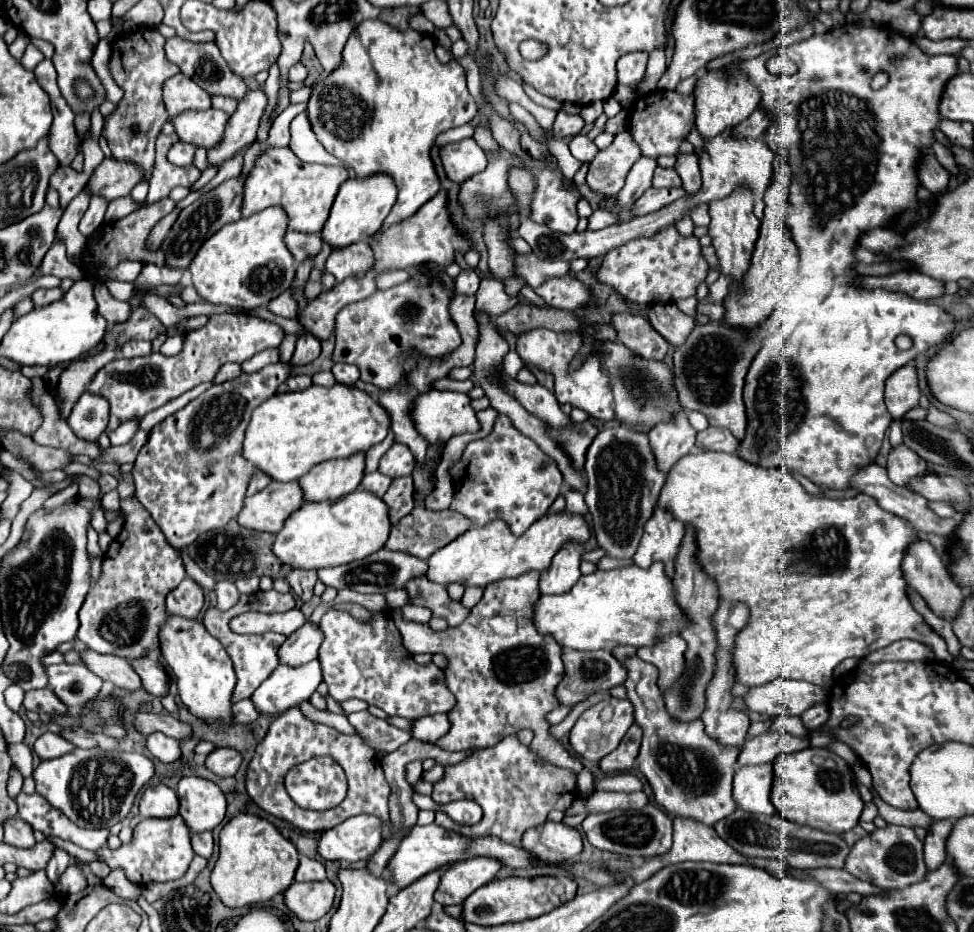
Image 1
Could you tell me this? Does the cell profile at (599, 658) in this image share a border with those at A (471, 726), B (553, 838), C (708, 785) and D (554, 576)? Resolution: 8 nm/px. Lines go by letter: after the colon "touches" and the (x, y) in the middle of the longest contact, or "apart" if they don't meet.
A: touches (561, 680)
B: apart
C: touches (627, 673)
D: apart

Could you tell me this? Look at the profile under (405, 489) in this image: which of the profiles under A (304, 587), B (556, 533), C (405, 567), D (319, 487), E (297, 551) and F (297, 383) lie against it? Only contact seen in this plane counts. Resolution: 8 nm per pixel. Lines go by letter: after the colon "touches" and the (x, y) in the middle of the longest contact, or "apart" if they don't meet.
A: apart
B: apart
C: apart
D: apart
E: touches (388, 510)
F: apart

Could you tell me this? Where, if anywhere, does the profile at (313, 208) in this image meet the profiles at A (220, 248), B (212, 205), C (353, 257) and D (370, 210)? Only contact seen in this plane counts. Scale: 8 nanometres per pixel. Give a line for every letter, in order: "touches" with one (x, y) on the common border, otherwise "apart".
A: touches (271, 206)
B: touches (242, 197)
C: apart
D: touches (332, 205)

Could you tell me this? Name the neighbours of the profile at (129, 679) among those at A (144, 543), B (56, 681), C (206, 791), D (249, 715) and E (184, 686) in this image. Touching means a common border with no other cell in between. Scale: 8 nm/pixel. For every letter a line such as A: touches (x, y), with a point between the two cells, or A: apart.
A: touches (107, 653)
B: touches (93, 673)
C: apart
D: apart
E: apart

